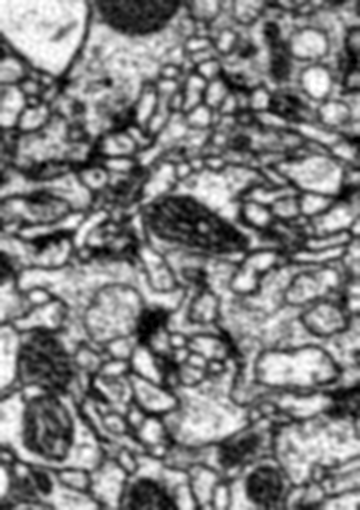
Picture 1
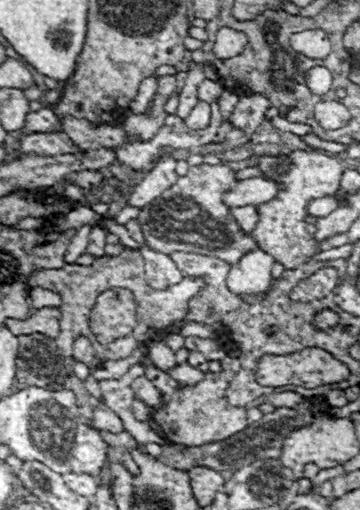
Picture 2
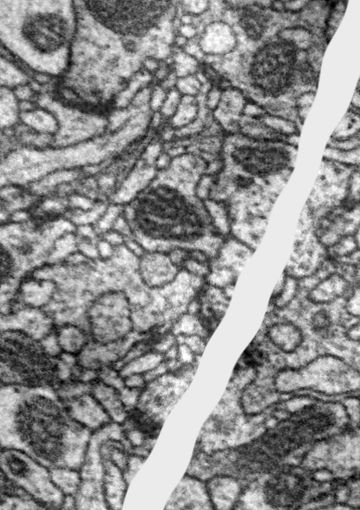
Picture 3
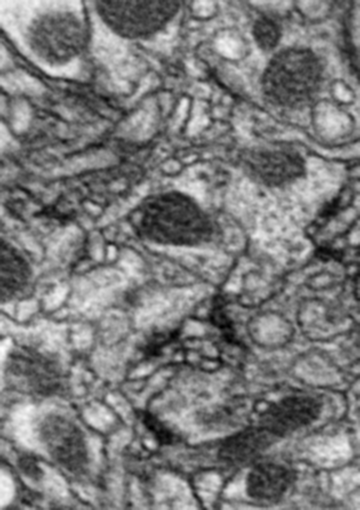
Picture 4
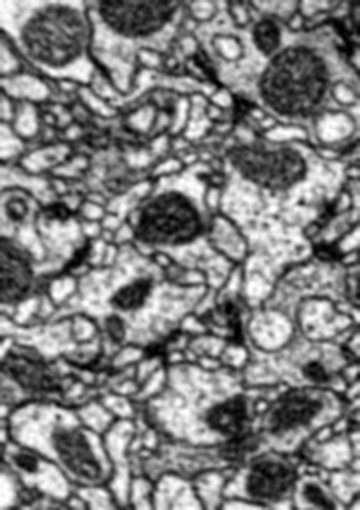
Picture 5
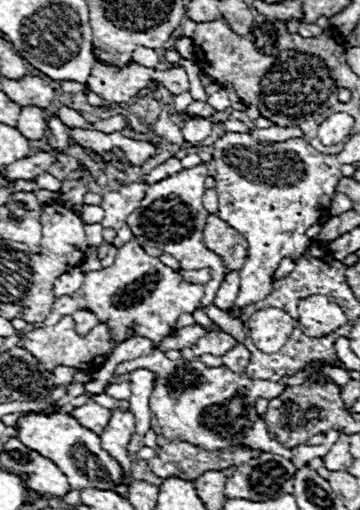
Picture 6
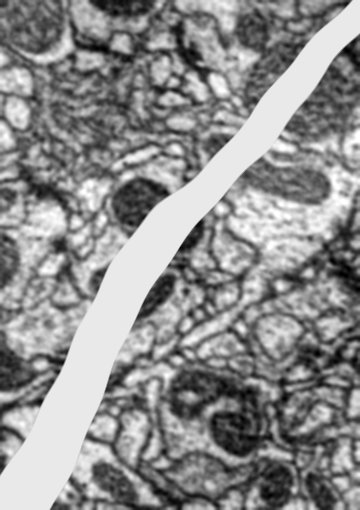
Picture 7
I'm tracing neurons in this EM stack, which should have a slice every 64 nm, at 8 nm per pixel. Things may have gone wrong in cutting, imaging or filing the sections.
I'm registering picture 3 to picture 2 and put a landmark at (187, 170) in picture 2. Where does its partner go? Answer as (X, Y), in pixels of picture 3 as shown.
(171, 163)

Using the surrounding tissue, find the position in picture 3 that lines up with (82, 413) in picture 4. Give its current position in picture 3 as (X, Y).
(67, 406)

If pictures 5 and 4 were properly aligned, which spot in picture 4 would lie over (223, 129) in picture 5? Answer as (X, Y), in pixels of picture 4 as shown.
(223, 129)

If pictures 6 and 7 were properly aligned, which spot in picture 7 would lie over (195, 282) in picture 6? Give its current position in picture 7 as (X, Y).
(198, 285)

